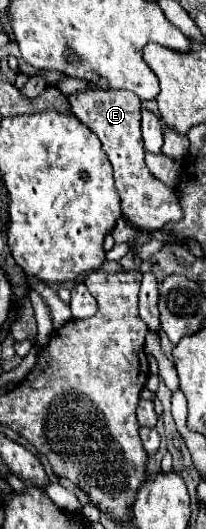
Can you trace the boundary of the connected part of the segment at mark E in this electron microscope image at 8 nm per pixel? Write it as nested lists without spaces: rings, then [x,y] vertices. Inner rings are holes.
[[[93,90],[69,94],[71,114],[77,116],[103,144],[103,150],[113,166],[115,188],[121,198],[121,212],[135,228],[157,232],[169,222],[183,218],[181,204],[175,188],[167,188],[157,180],[143,160],[143,138],[141,138],[141,100],[129,90]]]

